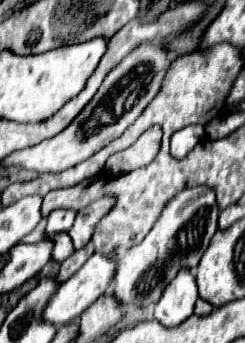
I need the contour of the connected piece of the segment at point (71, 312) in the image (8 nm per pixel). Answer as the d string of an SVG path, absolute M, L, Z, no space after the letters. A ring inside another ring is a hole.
M92 255L92 259L86 261L84 267L80 267L78 273L74 273L66 283L62 283L58 287L58 291L48 299L48 305L44 307L44 313L40 315L40 319L44 323L50 323L50 325L66 325L70 323L72 319L76 319L84 309L88 309L100 295L106 293L108 285L112 283L112 275L114 275L114 269L116 269L116 259L106 259L102 255Z

